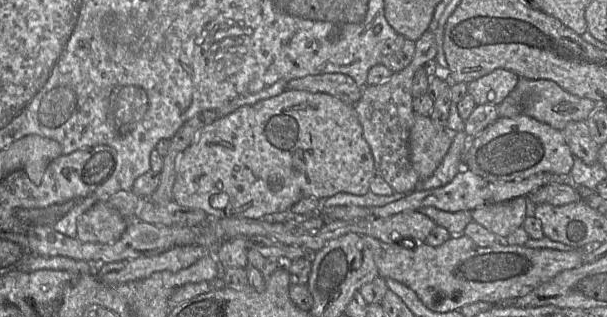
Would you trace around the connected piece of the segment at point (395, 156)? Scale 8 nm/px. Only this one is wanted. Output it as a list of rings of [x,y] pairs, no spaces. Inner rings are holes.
[[[431,31],[424,32],[415,42],[415,53],[410,63],[388,80],[376,85],[366,85],[359,101],[354,105],[364,139],[374,158],[375,173],[398,194],[413,192],[420,182],[409,157],[409,135],[416,116],[412,105],[412,83],[416,71],[430,59],[435,59],[437,54],[435,36]]]

